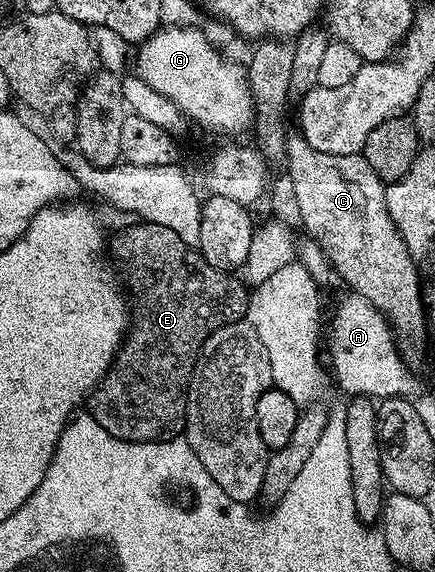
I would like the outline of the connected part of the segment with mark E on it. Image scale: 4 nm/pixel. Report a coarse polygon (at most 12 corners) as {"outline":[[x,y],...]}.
{"outline":[[169,227],[109,238],[132,320],[88,412],[171,440],[206,340],[251,290]]}

